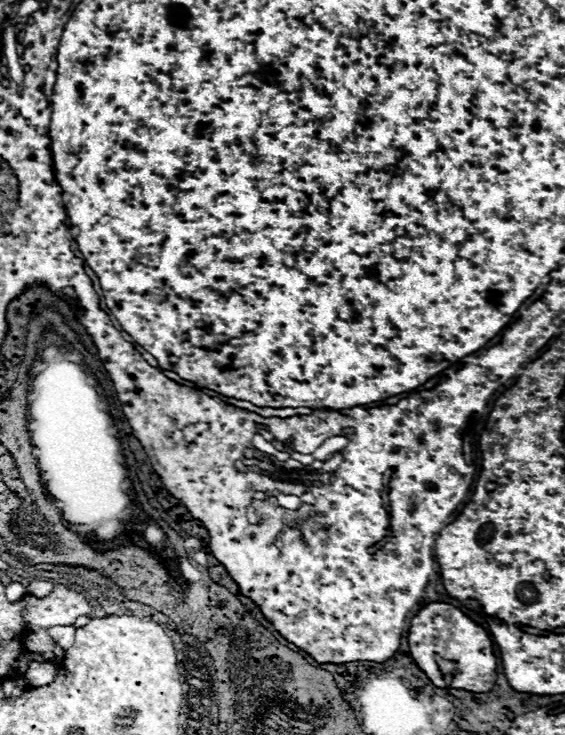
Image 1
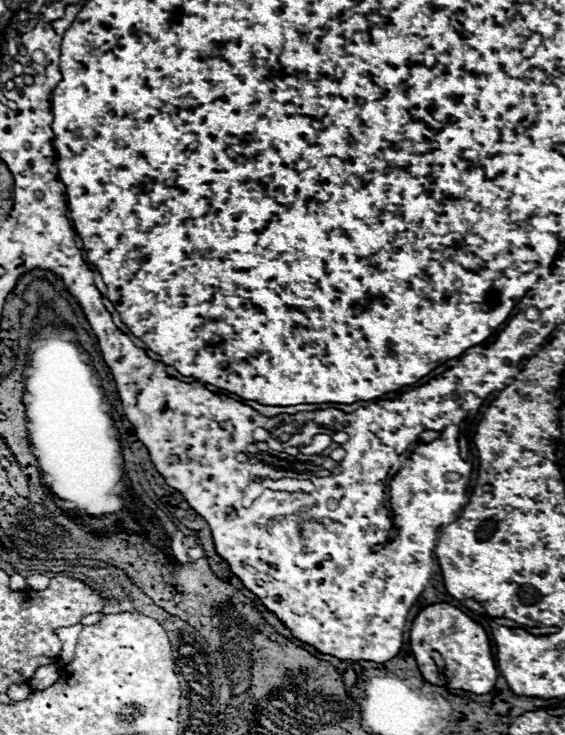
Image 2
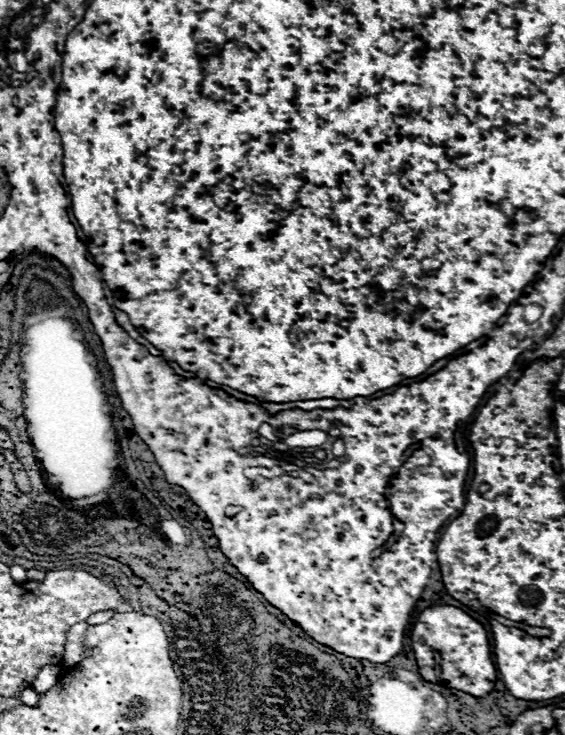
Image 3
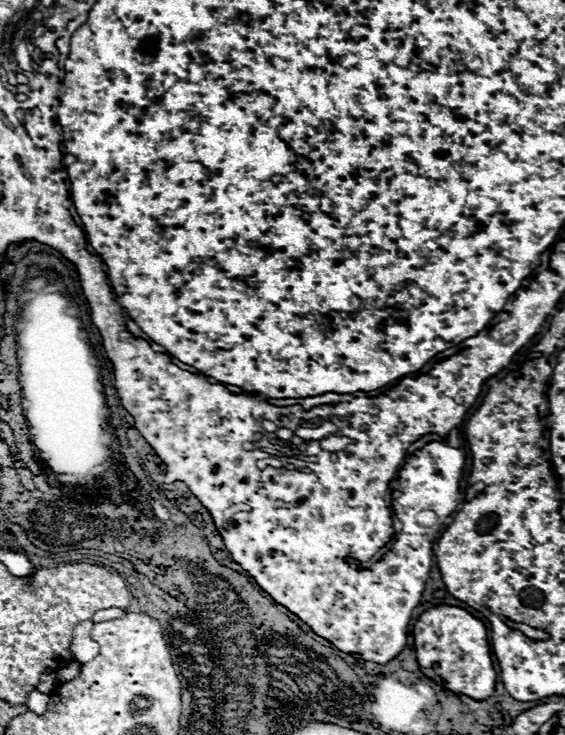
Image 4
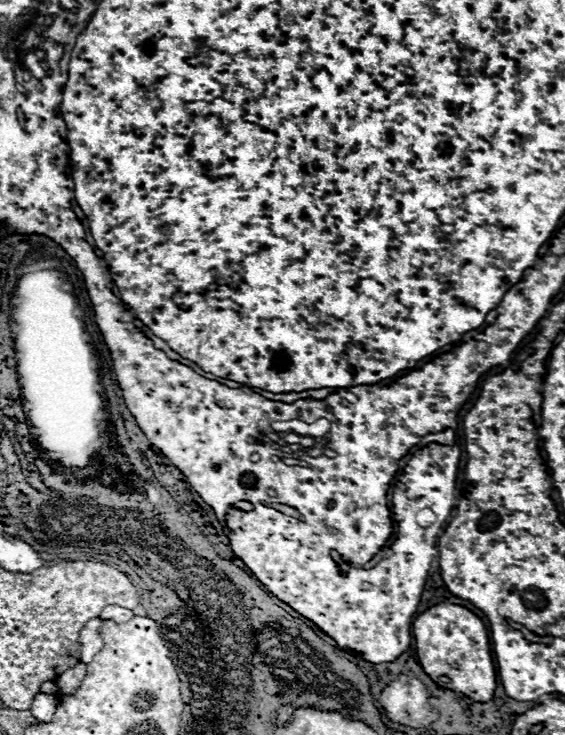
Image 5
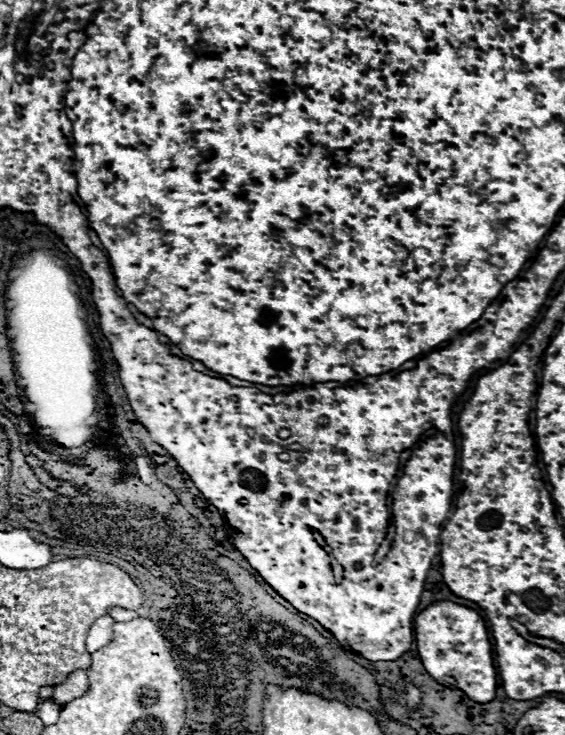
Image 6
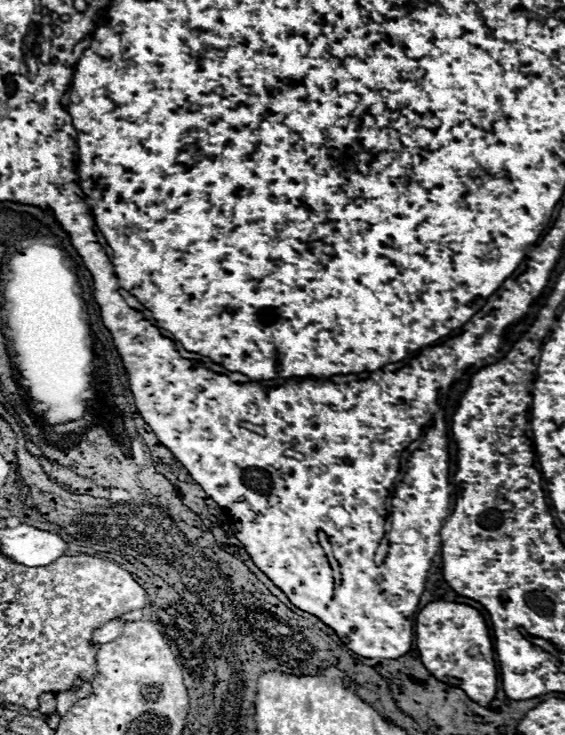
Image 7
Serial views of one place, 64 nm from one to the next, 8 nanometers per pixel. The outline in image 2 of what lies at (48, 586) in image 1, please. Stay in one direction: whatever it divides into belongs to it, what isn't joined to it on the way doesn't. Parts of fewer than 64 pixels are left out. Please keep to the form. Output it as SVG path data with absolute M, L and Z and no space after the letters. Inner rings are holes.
M38 572L30 574L26 580L28 580L28 588L34 588L34 590L44 590L50 582L50 578L46 574L38 574Z

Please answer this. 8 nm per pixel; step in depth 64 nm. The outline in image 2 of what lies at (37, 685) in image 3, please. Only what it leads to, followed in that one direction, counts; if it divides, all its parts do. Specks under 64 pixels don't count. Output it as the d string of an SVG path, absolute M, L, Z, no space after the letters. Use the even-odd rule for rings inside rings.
M48 664L48 666L40 666L36 670L36 674L28 680L28 686L32 690L44 690L44 688L50 688L56 680L58 680L58 674L60 674L60 668L56 664Z

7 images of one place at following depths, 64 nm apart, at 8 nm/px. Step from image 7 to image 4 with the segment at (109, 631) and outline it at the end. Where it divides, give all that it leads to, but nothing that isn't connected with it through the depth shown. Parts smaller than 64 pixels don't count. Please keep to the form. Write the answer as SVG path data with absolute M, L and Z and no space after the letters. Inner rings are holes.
M86 620L80 626L76 626L76 630L74 630L72 654L74 654L76 662L90 662L98 654L98 644L90 636L92 628L94 628L94 622Z

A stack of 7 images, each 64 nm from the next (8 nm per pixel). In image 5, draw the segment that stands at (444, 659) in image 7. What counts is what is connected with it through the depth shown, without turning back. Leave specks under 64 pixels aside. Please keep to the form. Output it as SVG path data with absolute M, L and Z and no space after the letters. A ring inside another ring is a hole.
M436 604L412 622L418 662L442 688L462 692L474 702L488 702L496 690L496 670L486 624L468 608L458 604Z

